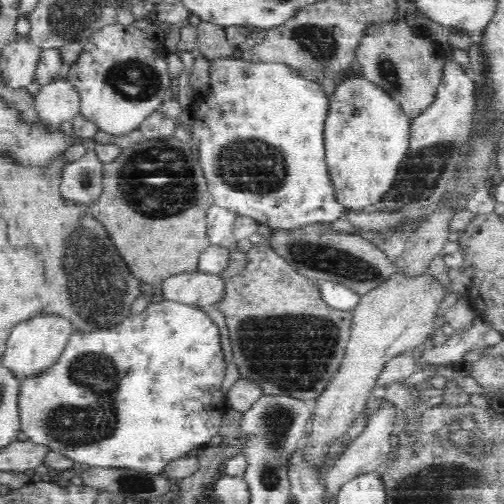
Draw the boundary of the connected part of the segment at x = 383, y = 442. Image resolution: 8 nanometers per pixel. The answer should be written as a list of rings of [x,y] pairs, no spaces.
[[[382,402],[380,408],[369,415],[368,422],[360,436],[348,445],[348,449],[336,460],[336,463],[325,476],[325,486],[330,493],[331,499],[339,493],[344,482],[355,476],[365,473],[373,473],[381,468],[385,460],[389,458],[391,451],[390,434],[394,432],[396,417],[401,415],[401,410],[393,402]]]

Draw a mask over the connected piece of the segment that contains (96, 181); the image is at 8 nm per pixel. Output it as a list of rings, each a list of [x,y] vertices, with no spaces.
[[[64,122],[59,127],[74,140],[74,143],[81,143],[86,148],[84,156],[70,163],[62,172],[62,184],[60,184],[62,198],[68,202],[90,206],[104,194],[103,164],[94,150],[96,142],[93,138],[76,135],[71,122]]]

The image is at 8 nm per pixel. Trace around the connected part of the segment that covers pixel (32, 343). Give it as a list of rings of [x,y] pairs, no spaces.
[[[38,316],[28,322],[20,322],[10,332],[2,362],[6,368],[14,370],[16,378],[22,382],[29,378],[39,377],[60,360],[66,348],[66,342],[74,333],[72,324],[64,322],[64,318],[58,318],[58,316]]]

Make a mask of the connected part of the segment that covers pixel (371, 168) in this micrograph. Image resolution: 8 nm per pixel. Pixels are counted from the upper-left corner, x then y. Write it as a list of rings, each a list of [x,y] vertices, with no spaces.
[[[360,74],[339,81],[330,99],[331,109],[325,126],[326,162],[336,200],[346,210],[358,212],[384,200],[394,188],[400,167],[410,148],[412,118],[403,111],[400,103],[393,101],[388,94],[377,89]]]

